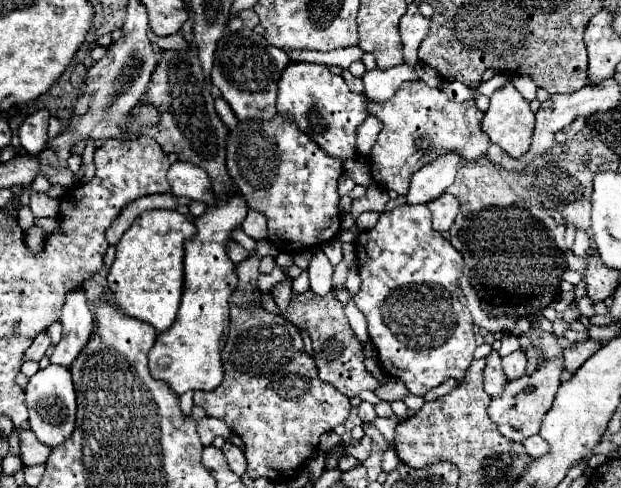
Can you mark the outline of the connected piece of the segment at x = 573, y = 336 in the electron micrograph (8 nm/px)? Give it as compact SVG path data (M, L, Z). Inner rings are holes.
M572 320L572 322L570 322L570 326L568 326L568 330L564 332L564 336L566 336L570 342L584 342L584 340L588 340L588 332L586 332L586 328L584 328L578 320Z

